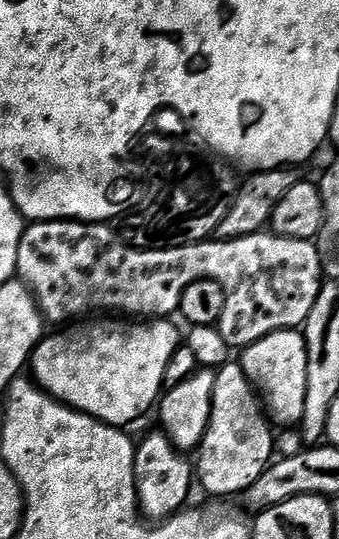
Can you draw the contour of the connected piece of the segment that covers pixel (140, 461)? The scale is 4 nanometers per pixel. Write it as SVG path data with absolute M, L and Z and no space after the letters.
M155 429L152 435L145 436L137 443L133 451L133 478L139 494L140 512L148 520L166 521L171 516L180 514L188 506L191 483L193 487L193 463L187 459L190 458L180 453L171 444L170 437L159 429Z

